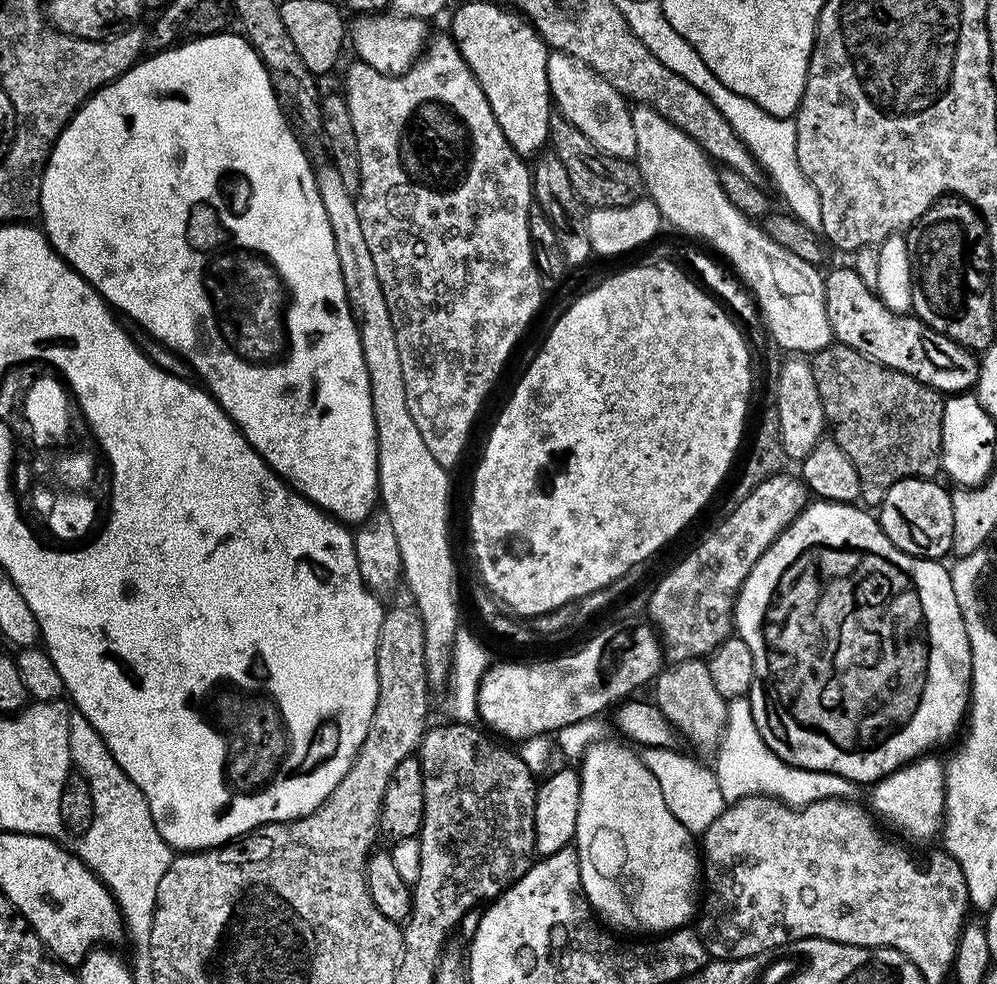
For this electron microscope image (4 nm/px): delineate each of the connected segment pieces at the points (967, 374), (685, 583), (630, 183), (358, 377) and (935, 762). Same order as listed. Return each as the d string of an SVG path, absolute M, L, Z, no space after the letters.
M855 267L836 268L827 273L824 293L826 314L830 318L835 343L850 346L882 366L910 374L941 394L964 394L975 389L980 376L977 353L946 338L946 334L924 324L914 314L890 311L874 289L858 278Z
M777 474L766 478L750 494L746 494L743 502L738 502L731 509L732 513L689 554L685 560L680 560L660 581L648 600L647 619L656 629L662 645L665 657L669 656L672 664L683 660L699 660L707 657L719 646L726 637L734 632L734 609L736 607L736 596L744 585L744 579L750 574L754 562L762 558L764 551L769 548L798 518L800 511L810 503L808 487L799 475Z
M553 114L550 118L550 148L562 158L562 166L566 166L566 174L570 174L570 182L574 182L574 190L585 205L592 208L626 208L641 199L645 186L635 163L602 152L565 116Z
M221 30L221 31L219 31L219 32L217 32L217 33L216 33L216 34L215 34L215 35L197 35L197 36L196 36L196 37L195 37L195 38L188 38L188 39L185 39L185 40L186 40L186 42L185 42L185 44L182 44L182 43L183 43L183 42L180 42L180 43L177 43L177 44L176 44L176 45L175 45L175 46L173 46L173 47L171 47L171 48L167 48L167 49L165 49L165 50L164 50L164 51L163 51L163 52L158 52L158 53L157 53L157 54L155 54L155 55L149 55L149 54L148 54L148 55L145 55L145 56L144 56L144 57L143 57L143 58L141 58L141 59L139 59L139 60L137 60L137 61L136 61L136 64L135 64L135 65L134 65L134 67L132 67L132 68L131 68L131 69L130 69L130 70L126 70L126 71L125 71L125 72L123 72L123 74L122 74L122 75L120 75L120 76L119 76L119 77L118 77L118 78L117 78L117 80L115 80L115 81L114 81L114 82L110 82L110 83L109 83L109 84L107 84L107 86L106 86L106 87L105 87L105 88L100 88L100 89L99 89L99 90L98 90L98 91L97 91L97 92L93 92L93 93L92 93L92 95L91 95L91 96L89 96L89 97L88 97L88 99L87 99L87 100L85 100L85 101L84 101L84 104L83 104L83 105L82 105L82 106L81 106L81 108L79 108L79 110L77 110L77 112L75 112L75 113L74 113L74 114L73 114L73 115L72 115L72 121L70 121L70 123L69 123L69 124L67 124L67 126L65 126L65 127L64 127L64 129L63 129L63 130L62 130L62 134L61 134L61 135L60 135L60 137L59 137L59 138L58 138L58 139L56 139L56 144L55 144L55 145L54 145L54 147L52 147L52 153L51 153L51 154L49 154L49 156L48 156L48 165L47 165L47 166L46 166L46 167L45 167L45 168L44 168L44 177L43 177L43 178L42 178L42 186L41 186L41 187L40 187L40 216L41 216L41 217L42 217L42 221L43 221L43 220L44 220L44 224L43 224L43 223L42 223L42 228L43 228L43 231L44 231L44 232L45 232L45 233L46 233L46 235L47 235L47 237L48 237L48 242L49 242L49 244L51 244L51 245L52 245L52 247L53 247L53 248L55 248L55 250L56 250L56 252L57 252L57 253L58 253L58 254L59 254L59 256L61 256L61 257L62 257L62 258L63 258L63 259L64 259L64 261L65 261L65 262L66 262L66 263L68 263L68 265L70 265L70 267L72 267L72 268L73 268L73 270L74 270L74 271L76 271L76 272L77 272L77 273L78 273L78 274L79 274L79 275L80 275L80 277L81 277L81 278L83 278L83 280L86 280L86 281L88 281L88 283L89 283L89 284L91 284L91 285L92 285L92 287L93 287L93 288L95 288L95 289L96 289L96 291L97 291L97 292L99 292L99 293L100 293L100 295L101 295L101 296L103 296L103 297L104 297L104 299L105 299L105 301L107 301L107 303L108 303L108 304L109 304L109 305L111 305L111 307L112 307L112 308L113 308L113 309L115 309L115 311L116 311L116 312L117 312L117 313L120 313L120 312L125 312L125 314L126 314L126 315L128 315L128 316L129 316L129 318L130 318L130 319L132 319L132 320L137 320L137 322L138 322L138 323L140 323L140 325L139 325L139 327L140 327L140 328L141 328L141 329L143 329L143 331L145 331L145 332L149 332L149 334L151 334L151 336L152 336L152 337L153 337L153 338L154 338L154 339L156 339L156 340L160 340L160 341L161 341L161 342L162 342L162 343L163 343L163 344L164 344L164 345L165 345L165 346L167 346L167 347L168 347L168 348L172 348L172 349L173 349L173 350L175 350L175 351L176 351L176 352L177 352L177 354L178 354L178 355L180 355L180 356L183 356L183 358L184 358L184 360L185 360L185 362L187 362L187 364L188 364L188 365L190 365L190 367L192 367L192 368L193 368L193 370L195 370L195 372L196 372L196 374L197 374L197 377L199 377L199 379L200 379L200 380L201 380L201 381L202 381L202 380L203 380L203 379L204 379L204 381L202 381L202 384L203 384L203 387L204 387L204 388L205 388L205 389L207 389L207 391L208 391L208 392L209 392L209 393L210 393L210 395L211 395L211 397L212 397L212 399L213 399L213 400L215 400L215 401L216 401L216 403L217 403L217 404L219 404L219 406L220 406L220 409L221 409L221 410L222 410L222 411L223 411L223 412L224 412L224 413L225 413L225 414L226 414L226 415L228 415L228 417L230 417L230 419L231 419L231 420L233 420L233 422L235 422L235 423L236 423L236 427L237 427L237 428L239 428L239 429L240 429L240 431L241 431L241 432L243 432L243 433L244 433L244 437L245 437L245 438L246 438L246 439L248 439L248 441L249 441L249 442L250 442L250 446L251 446L251 447L252 447L252 448L253 448L253 450L255 450L255 452L256 452L256 453L257 453L257 454L258 454L258 455L259 455L259 456L260 456L260 457L262 457L262 458L263 458L263 460L264 460L264 461L265 461L265 462L266 462L266 463L268 463L268 464L269 464L269 465L270 465L270 466L271 466L271 467L272 467L272 469L274 469L274 471L276 471L276 472L277 472L277 474L279 474L279 475L280 475L280 477L281 477L281 478L283 478L283 479L284 479L284 480L285 480L285 481L286 481L286 482L287 482L287 483L288 483L288 485L289 485L289 486L291 486L291 487L292 487L292 488L294 488L294 489L296 489L296 491L297 491L297 492L299 492L299 493L300 493L300 495L302 495L302 496L304 496L304 497L305 497L305 498L307 498L307 499L308 499L308 501L310 501L310 502L311 502L311 504L316 504L316 505L317 505L317 506L319 506L319 508L322 508L322 509L324 509L324 511L325 511L325 512L327 512L327 513L329 513L329 514L331 514L331 515L333 515L333 516L335 516L335 517L336 517L336 519L337 519L337 520L339 520L339 521L341 521L341 522L343 522L343 523L344 523L344 524L345 524L345 525L348 525L348 526L355 526L355 525L357 525L357 524L359 524L359 523L360 523L360 521L361 521L361 520L364 520L364 519L365 519L365 518L367 518L367 517L368 517L368 516L369 516L369 515L370 515L370 513L372 513L372 511L373 511L373 510L374 510L374 509L375 509L375 508L376 508L376 507L377 507L377 504L378 504L378 493L379 493L379 491L380 491L380 483L379 483L379 482L378 482L378 442L377 442L377 441L376 441L376 427L375 427L375 426L374 426L374 406L373 406L373 405L372 405L372 399L371 399L371 398L370 398L370 380L369 380L369 378L368 378L368 375L367 375L367 374L366 374L366 360L365 360L365 359L364 359L364 358L362 358L362 342L361 342L361 341L360 341L360 335L359 335L359 334L358 334L358 326L357 326L357 325L356 325L356 320L355 320L355 318L353 318L353 317L352 317L352 311L351 311L351 310L350 310L350 306L349 306L349 305L348 305L348 299L347 299L347 298L346 298L346 286L345 286L345 285L344 285L344 283L343 283L343 282L342 282L342 266L338 266L338 254L337 254L337 253L336 253L336 251L335 251L335 250L334 250L334 234L330 234L330 218L326 218L326 206L322 206L322 198L321 198L321 197L320 197L320 195L319 195L319 194L318 194L318 186L317 186L317 185L316 185L316 173L315 173L315 171L314 171L314 164L311 164L311 162L310 162L310 161L308 161L308 156L307 156L307 154L306 154L306 153L304 153L304 148L303 148L303 146L302 146L302 145L300 145L300 140L299 140L299 138L298 138L298 137L296 137L296 136L295 136L295 134L294 134L294 133L292 133L292 128L291 128L291 126L290 126L290 125L288 125L288 120L287 120L287 118L288 118L288 119L289 119L289 117L288 117L288 116L287 116L287 115L286 115L286 112L285 112L285 109L284 109L284 108L283 108L283 107L282 107L282 105L281 105L281 103L280 103L280 101L279 101L279 100L277 100L277 99L276 99L276 92L275 92L275 90L273 90L273 88L272 88L272 80L271 80L271 79L270 79L270 77L268 77L268 71L267 71L267 70L266 70L266 66L265 66L265 65L264 65L264 63L263 63L263 62L262 62L262 61L261 61L261 60L260 60L260 56L259 56L259 55L258 55L258 54L257 54L257 52L256 52L256 51L255 51L255 50L253 50L253 49L252 49L252 45L251 45L251 44L249 44L249 43L248 43L248 41L247 41L247 39L245 39L245 37L244 37L244 36L243 36L243 35L240 35L240 34L237 34L237 33L236 33L236 32L235 32L235 31L233 31L233 32L234 32L234 33L232 33L232 32L227 32L227 30Z
M924 754L903 764L897 772L876 781L870 808L881 821L889 820L900 832L916 840L928 840L939 833L944 819L944 766L936 754Z

